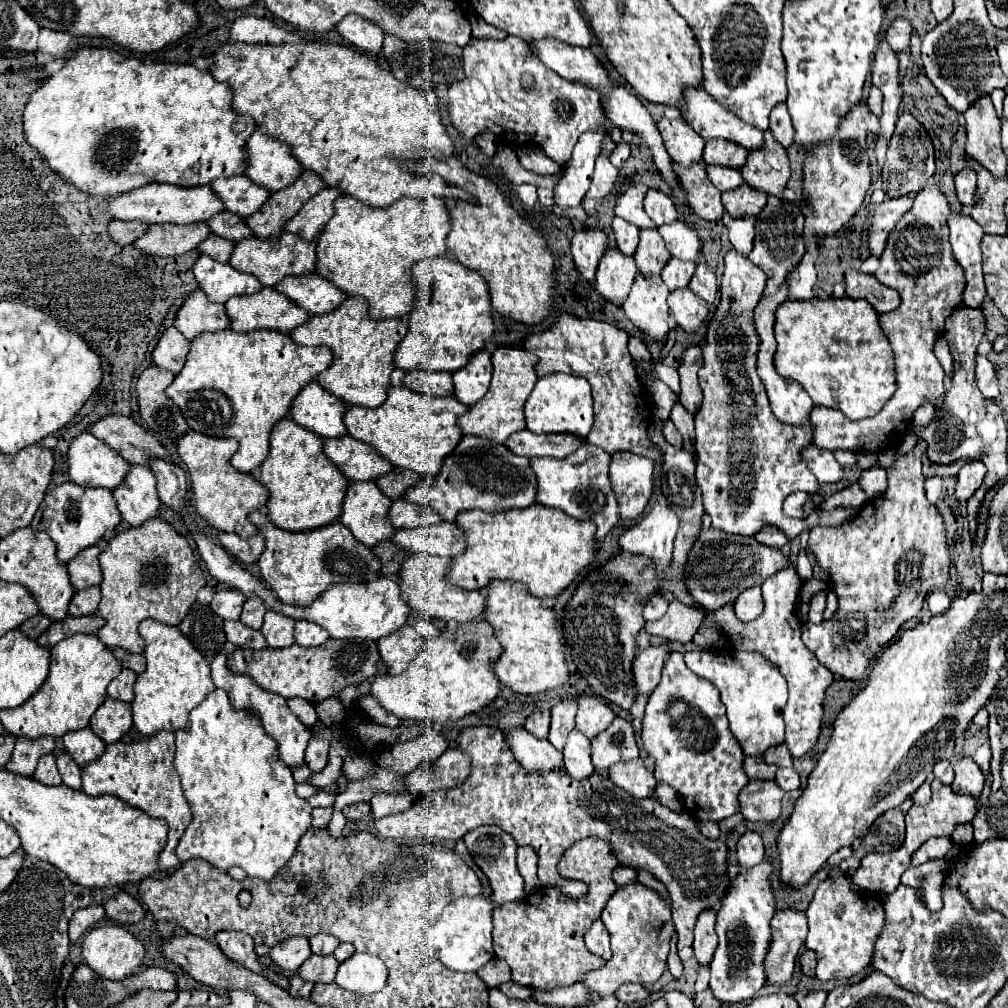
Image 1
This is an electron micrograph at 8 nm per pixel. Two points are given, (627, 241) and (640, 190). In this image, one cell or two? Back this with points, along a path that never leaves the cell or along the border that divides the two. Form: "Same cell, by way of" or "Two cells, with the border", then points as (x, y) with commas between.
Two cells, with the border (615, 216), (621, 217), (622, 219), (625, 219), (626, 221), (633, 223), (634, 225), (636, 225), (636, 227), (639, 227), (641, 230)

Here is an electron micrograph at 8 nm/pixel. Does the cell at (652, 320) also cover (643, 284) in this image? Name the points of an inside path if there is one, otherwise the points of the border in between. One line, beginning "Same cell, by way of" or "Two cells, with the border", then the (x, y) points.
Same cell, by way of (642, 306)

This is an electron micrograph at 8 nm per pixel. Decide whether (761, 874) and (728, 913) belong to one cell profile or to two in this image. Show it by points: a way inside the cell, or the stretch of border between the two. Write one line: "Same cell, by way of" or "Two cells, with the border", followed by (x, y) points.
Same cell, by way of (742, 897)

